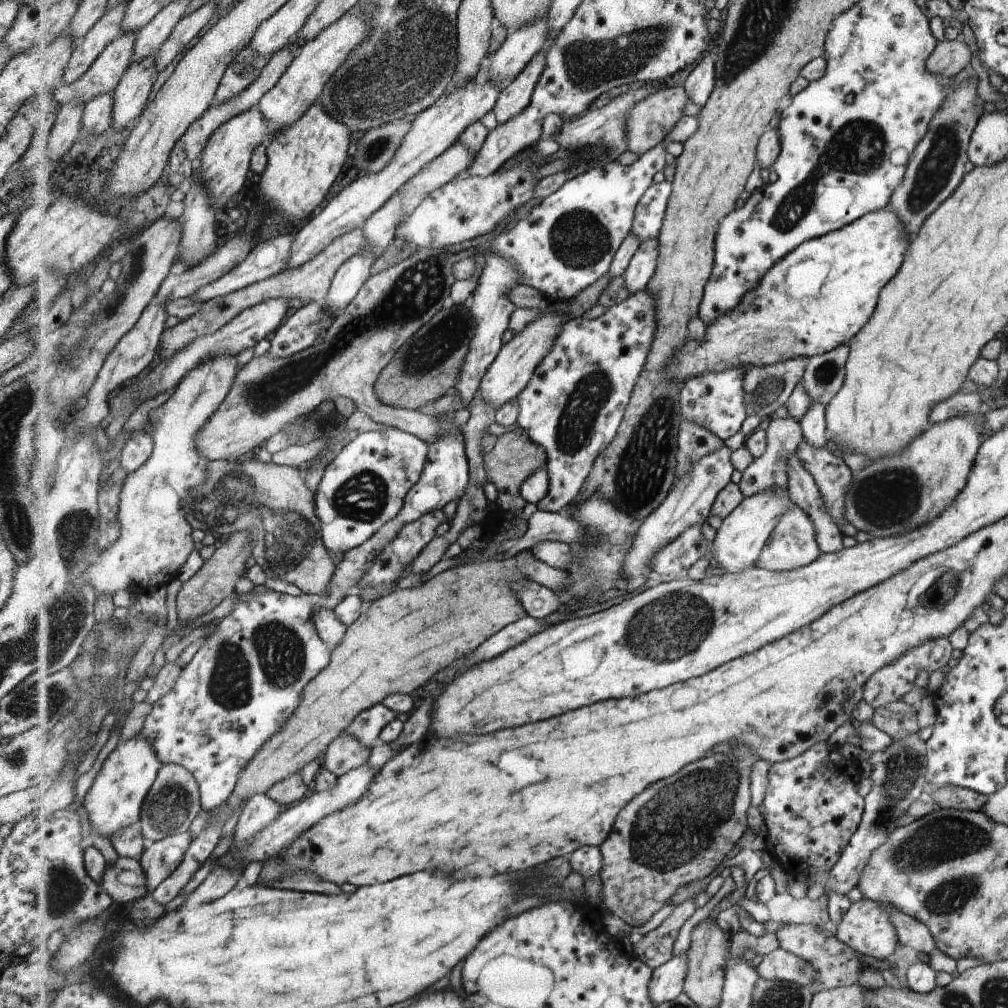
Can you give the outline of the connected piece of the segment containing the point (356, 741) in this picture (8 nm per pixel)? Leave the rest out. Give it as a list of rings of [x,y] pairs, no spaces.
[[[343,732],[325,751],[324,768],[338,777],[371,761],[373,750],[365,746],[357,735]]]

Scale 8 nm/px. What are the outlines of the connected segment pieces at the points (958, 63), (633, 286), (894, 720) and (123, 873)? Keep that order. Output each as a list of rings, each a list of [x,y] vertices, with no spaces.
[[[937,41],[937,46],[929,53],[925,66],[931,74],[950,78],[961,72],[969,64],[971,51],[964,42]]]
[[[648,238],[640,244],[639,250],[625,272],[625,284],[629,294],[648,286],[660,264],[660,240]]]
[[[901,700],[893,701],[876,708],[871,721],[892,741],[898,741],[918,731],[916,709],[917,706],[908,705]]]
[[[120,856],[116,861],[108,863],[102,879],[97,882],[112,896],[115,904],[121,907],[148,891],[143,867],[133,857]]]

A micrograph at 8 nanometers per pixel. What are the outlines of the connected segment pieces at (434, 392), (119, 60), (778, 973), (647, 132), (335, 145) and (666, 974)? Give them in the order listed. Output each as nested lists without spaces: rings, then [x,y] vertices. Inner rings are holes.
[[[471,295],[462,304],[445,306],[419,330],[413,339],[405,342],[405,345],[400,348],[400,352],[393,358],[392,364],[387,365],[380,372],[380,376],[376,381],[376,393],[381,402],[394,407],[417,411],[421,406],[425,406],[429,402],[435,402],[441,396],[449,394],[450,390],[460,381],[460,376],[464,372],[464,364],[470,351],[470,345],[473,337],[476,336],[476,324],[470,310],[473,302],[473,295]]]
[[[123,32],[121,36],[117,37],[97,58],[95,64],[77,81],[73,84],[67,85],[61,83],[53,93],[53,102],[59,108],[62,105],[70,102],[81,100],[84,103],[91,102],[99,95],[114,93],[119,86],[123,75],[133,62],[135,54],[136,33]]]
[[[779,947],[763,957],[757,967],[761,977],[797,983],[811,988],[816,978],[816,968],[812,962]]]
[[[668,86],[666,89],[651,93],[643,101],[639,101],[628,116],[626,138],[628,150],[640,157],[654,146],[657,146],[683,116],[681,108],[689,102],[691,100],[687,98],[685,90],[680,86],[673,86],[672,88]]]
[[[321,102],[311,105],[308,112],[291,127],[283,128],[273,135],[267,144],[268,165],[259,183],[263,198],[273,204],[273,206],[269,204],[269,208],[283,212],[283,217],[289,220],[302,219],[313,214],[313,210],[325,202],[335,180],[343,172],[343,166],[347,162],[347,152],[355,137],[345,123],[340,123],[326,112]]]
[[[687,952],[685,955],[674,955],[669,962],[655,970],[649,985],[650,997],[655,1006],[681,996],[684,992],[688,968]]]

